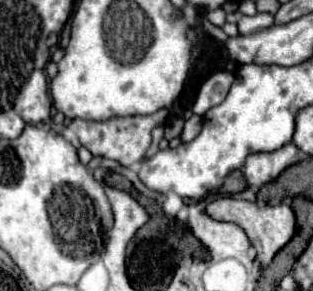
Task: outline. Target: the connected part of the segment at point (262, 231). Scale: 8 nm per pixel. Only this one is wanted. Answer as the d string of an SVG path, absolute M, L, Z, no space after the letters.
M220 197L206 207L206 213L218 221L222 219L222 221L232 221L232 223L240 225L246 231L250 243L256 247L256 251L258 251L256 257L262 267L266 267L274 259L274 255L292 239L292 235L296 231L296 215L294 215L292 207L286 203L258 205L258 203L242 201L242 199L234 199L234 197Z

